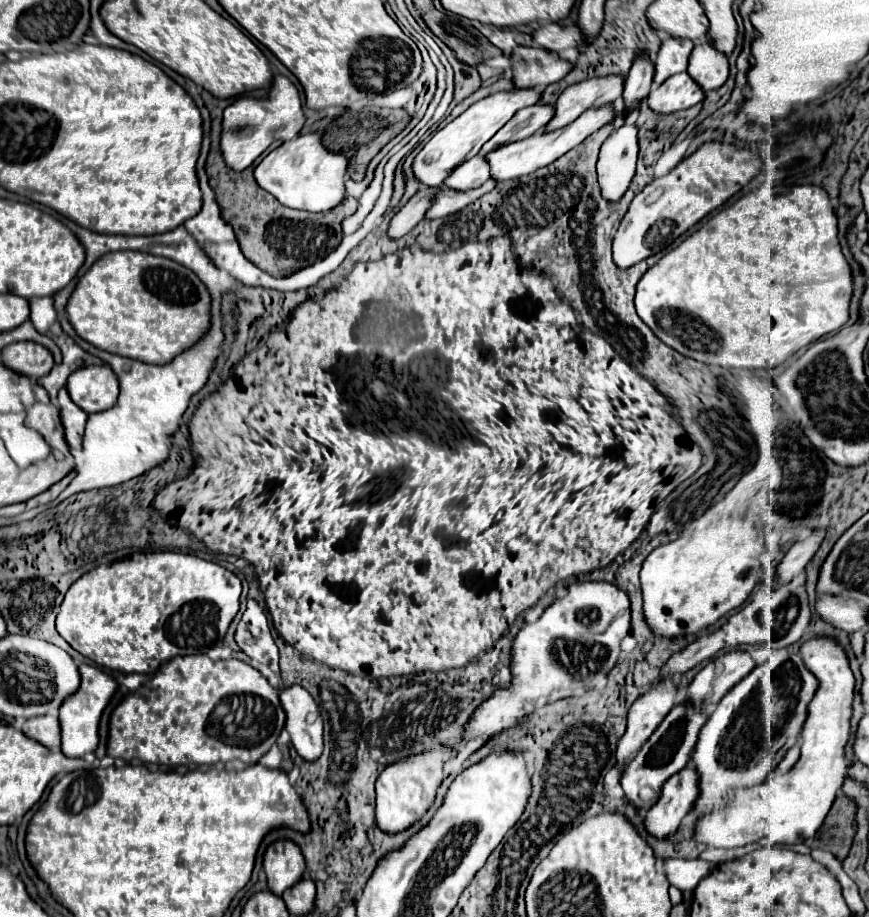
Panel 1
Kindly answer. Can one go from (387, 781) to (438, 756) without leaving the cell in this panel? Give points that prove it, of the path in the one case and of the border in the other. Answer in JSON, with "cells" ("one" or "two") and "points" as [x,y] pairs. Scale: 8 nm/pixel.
{"cells":"one","points":[[410,773]]}

